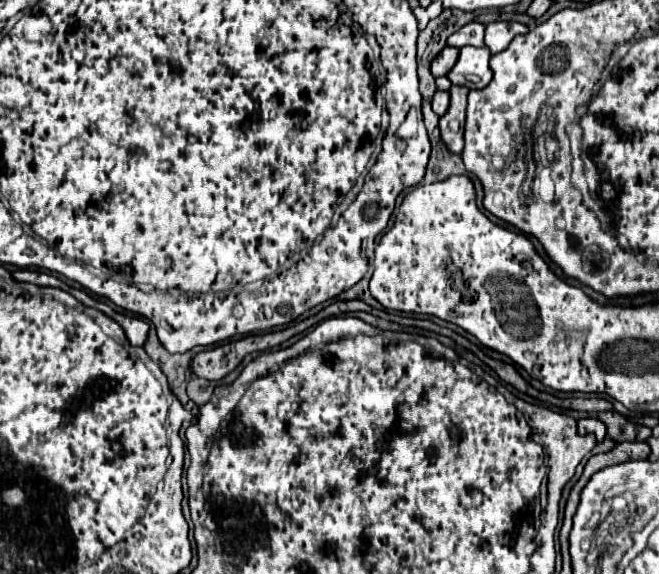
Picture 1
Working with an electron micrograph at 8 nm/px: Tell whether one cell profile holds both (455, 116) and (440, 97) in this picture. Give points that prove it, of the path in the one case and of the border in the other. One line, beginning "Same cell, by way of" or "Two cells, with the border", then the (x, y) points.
Two cells, with the border (440, 117), (443, 117), (445, 115), (445, 112), (447, 112), (447, 110), (449, 109), (449, 92)

